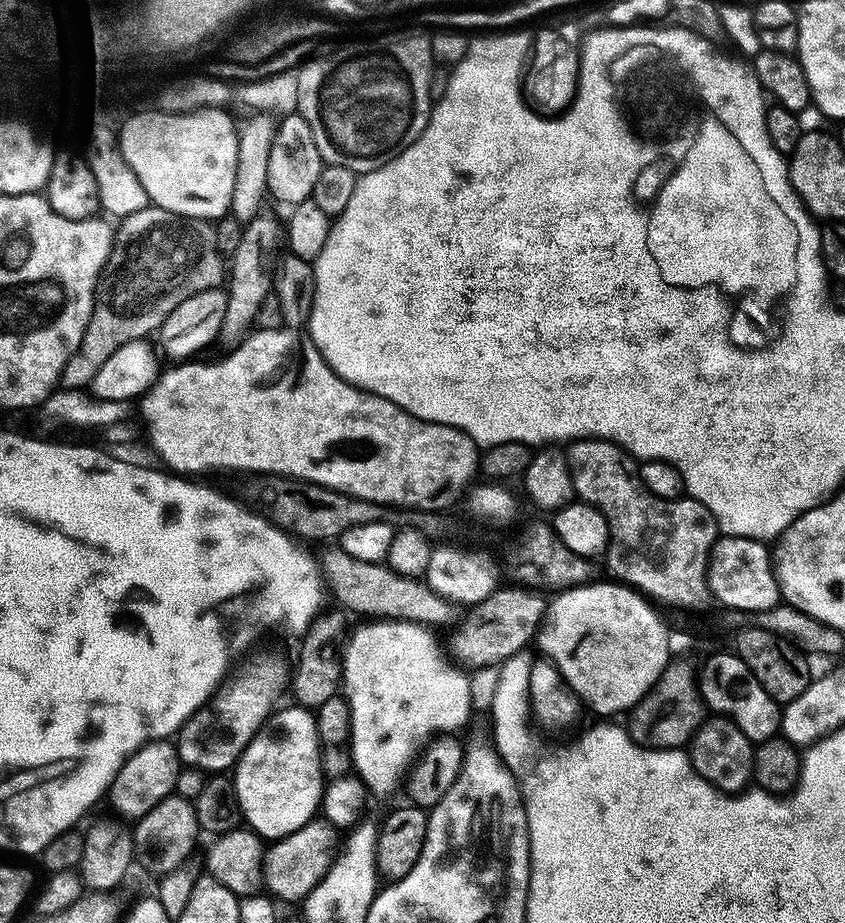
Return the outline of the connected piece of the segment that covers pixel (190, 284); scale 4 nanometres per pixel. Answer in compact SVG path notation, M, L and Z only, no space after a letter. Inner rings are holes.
M155 206L143 208L134 214L123 217L123 219L115 225L114 235L112 237L112 252L108 255L108 260L104 264L104 270L100 273L99 280L96 281L96 305L92 308L90 322L86 326L86 334L82 338L80 348L78 350L74 350L74 354L70 358L70 362L66 362L66 366L64 367L62 384L65 389L85 389L88 385L91 385L92 379L94 379L98 374L98 370L102 370L102 366L105 364L106 358L110 358L110 354L114 354L114 350L118 350L118 346L126 346L126 342L151 337L151 332L153 335L153 333L163 326L163 323L166 322L167 316L175 307L178 306L179 303L185 302L186 298L190 298L191 295L198 294L199 291L219 288L225 283L226 264L222 259L218 246L215 244L215 234L215 227L213 227L213 225L207 220L195 220L189 216L176 216L170 210Z

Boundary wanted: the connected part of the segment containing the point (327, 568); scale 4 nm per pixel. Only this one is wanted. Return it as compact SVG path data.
M339 546L325 548L328 549L325 550L324 557L319 557L318 567L331 595L332 592L336 595L336 600L340 603L337 605L343 606L349 613L357 612L364 616L360 618L409 620L412 624L425 626L444 624L451 618L453 605L430 590L423 579L398 574L384 562L362 562L362 558L352 558Z

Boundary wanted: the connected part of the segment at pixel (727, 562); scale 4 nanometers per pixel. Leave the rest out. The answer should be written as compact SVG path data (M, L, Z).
M721 535L708 555L708 590L724 603L725 609L756 612L770 610L781 603L780 587L772 573L769 545L741 536Z

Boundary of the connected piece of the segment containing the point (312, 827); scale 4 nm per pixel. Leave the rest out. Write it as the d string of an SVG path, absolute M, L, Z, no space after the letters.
M313 818L306 826L294 830L294 834L283 836L275 841L265 853L264 880L266 886L272 890L271 895L277 901L296 900L303 901L322 882L334 863L334 857L338 852L338 840L336 844L338 829L329 820Z

